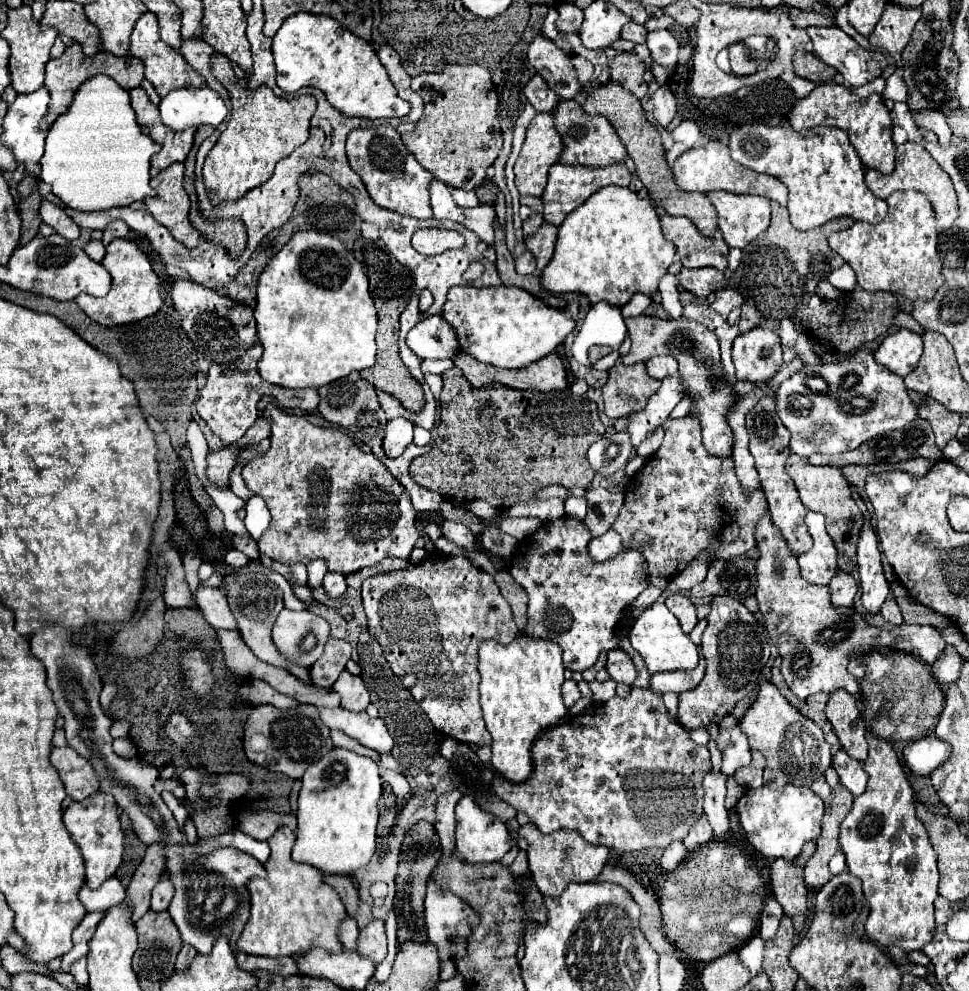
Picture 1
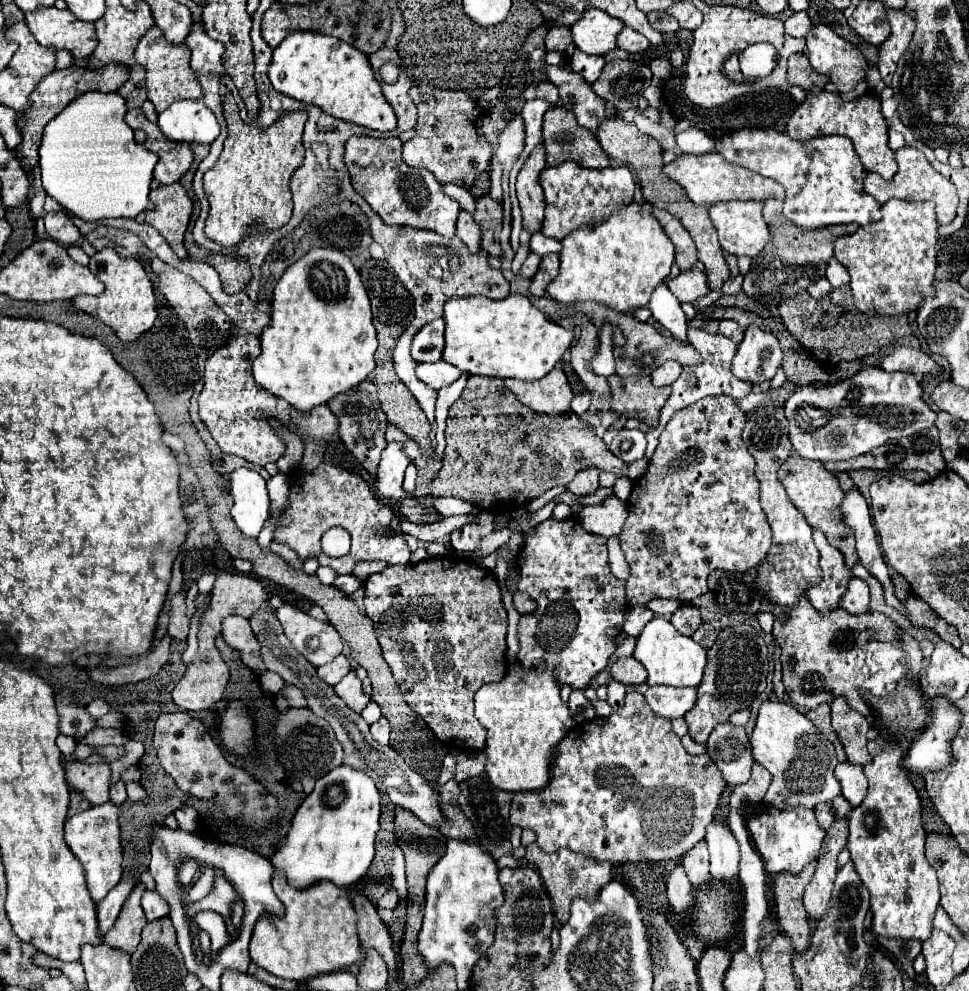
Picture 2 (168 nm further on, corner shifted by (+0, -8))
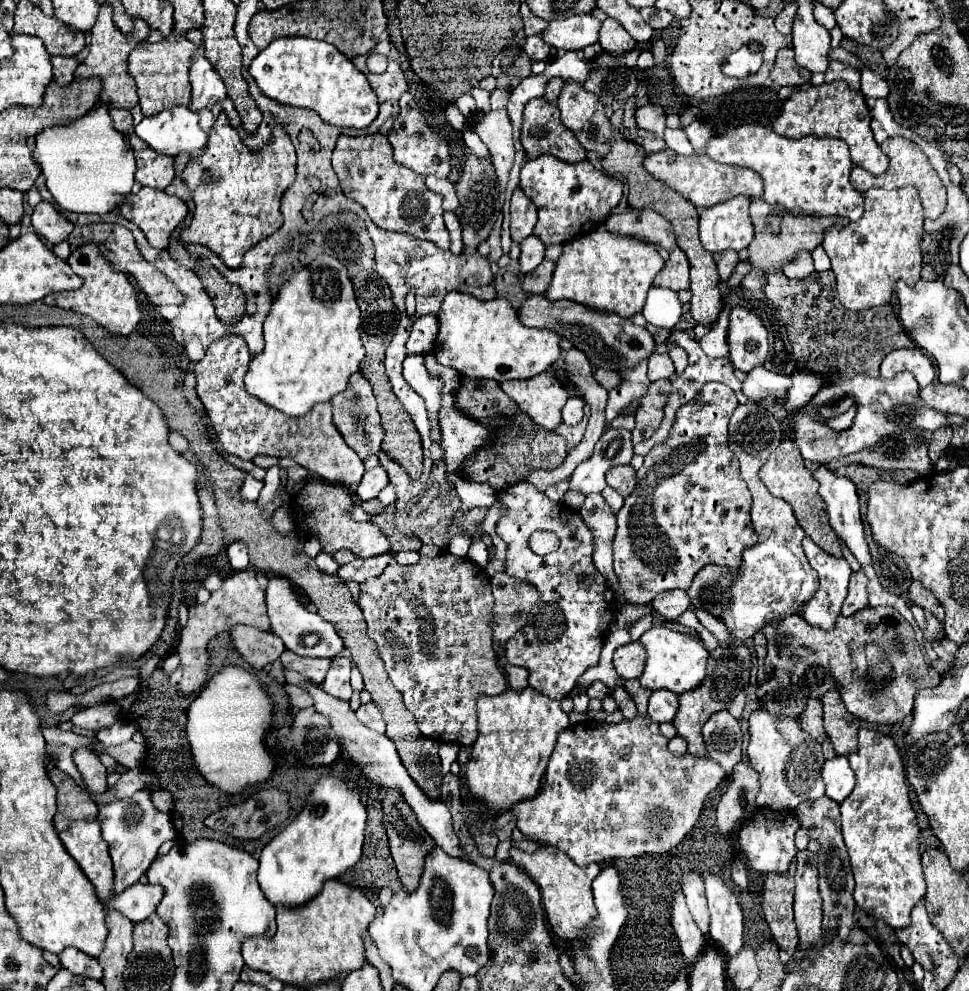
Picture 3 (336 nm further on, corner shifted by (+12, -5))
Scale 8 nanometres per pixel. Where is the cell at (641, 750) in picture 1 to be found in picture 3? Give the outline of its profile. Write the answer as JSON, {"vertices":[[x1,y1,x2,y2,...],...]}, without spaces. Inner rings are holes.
{"vertices":[[649,715,623,719,621,723,599,723,587,719,567,727,557,737,537,797,511,807,519,831,525,839,561,849,579,867,617,857,667,853,693,829,705,805,705,797,725,777,725,771,717,761,695,757,691,753,677,757,667,749,667,743,669,739,659,731,659,723,651,721]]}

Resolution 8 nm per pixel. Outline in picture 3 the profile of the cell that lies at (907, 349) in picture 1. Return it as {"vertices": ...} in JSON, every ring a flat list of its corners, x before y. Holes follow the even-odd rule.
{"vertices":[[895,349,881,361,881,375,885,379,893,377,899,371,911,371,921,387,933,383,935,365,921,349]]}

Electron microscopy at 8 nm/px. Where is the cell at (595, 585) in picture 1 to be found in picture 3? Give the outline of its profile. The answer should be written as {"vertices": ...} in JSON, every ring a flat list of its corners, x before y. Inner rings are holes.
{"vertices":[[527,481,503,491,499,499,503,507,507,507,507,513,495,527,497,535,507,543,505,573,513,579,527,581,541,595,525,627,505,643,505,655,511,665,529,671,529,687,549,699,561,701,573,691,577,679,599,663,603,639,617,615,615,593,593,565,593,535,577,511,571,511,563,503,549,501,545,493,537,491],[533,531,553,531,561,541,559,549,543,557,535,555,529,549]]}

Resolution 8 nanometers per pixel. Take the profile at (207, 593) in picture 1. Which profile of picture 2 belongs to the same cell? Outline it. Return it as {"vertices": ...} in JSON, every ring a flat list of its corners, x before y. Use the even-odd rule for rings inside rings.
{"vertices":[[243,616,225,618,225,626,223,626,221,634,223,634,225,642,241,654,241,660,245,666,249,666,255,674,267,672,267,666,263,664,263,658,261,658,261,644,255,638,247,618,243,618]]}

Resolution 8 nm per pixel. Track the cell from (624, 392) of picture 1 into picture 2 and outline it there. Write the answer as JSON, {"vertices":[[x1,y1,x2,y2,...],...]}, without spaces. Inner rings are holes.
{"vertices":[[611,374,609,386,613,390,611,408,615,414,637,418,649,428,659,422,659,412,671,394,671,388,653,386,649,376,617,376]]}

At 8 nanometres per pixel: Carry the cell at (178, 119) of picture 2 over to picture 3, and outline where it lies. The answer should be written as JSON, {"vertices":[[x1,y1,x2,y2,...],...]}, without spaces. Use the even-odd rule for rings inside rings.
{"vertices":[[175,105,145,117,135,125,135,133,161,155,197,155,207,145,207,133,199,127,199,117,185,105]]}

